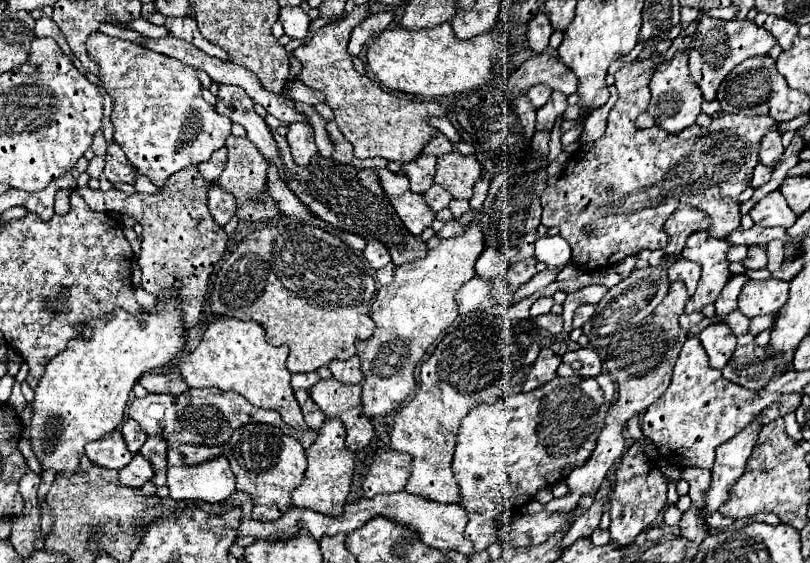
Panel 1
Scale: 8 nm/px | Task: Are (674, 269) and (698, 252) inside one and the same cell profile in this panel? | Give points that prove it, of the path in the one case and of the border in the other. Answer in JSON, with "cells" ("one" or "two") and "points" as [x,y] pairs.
{"cells":"two","points":[[683,258],[700,264],[702,270],[697,289],[695,290],[695,293],[690,297]]}

